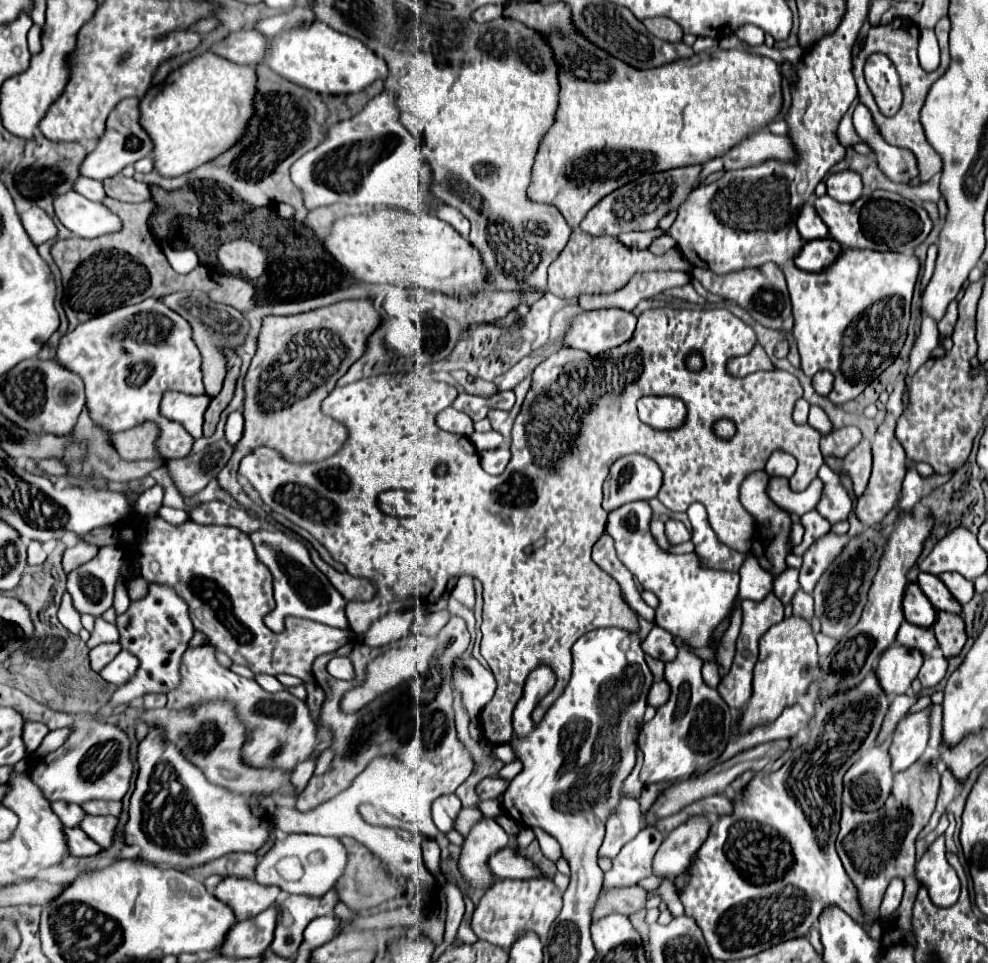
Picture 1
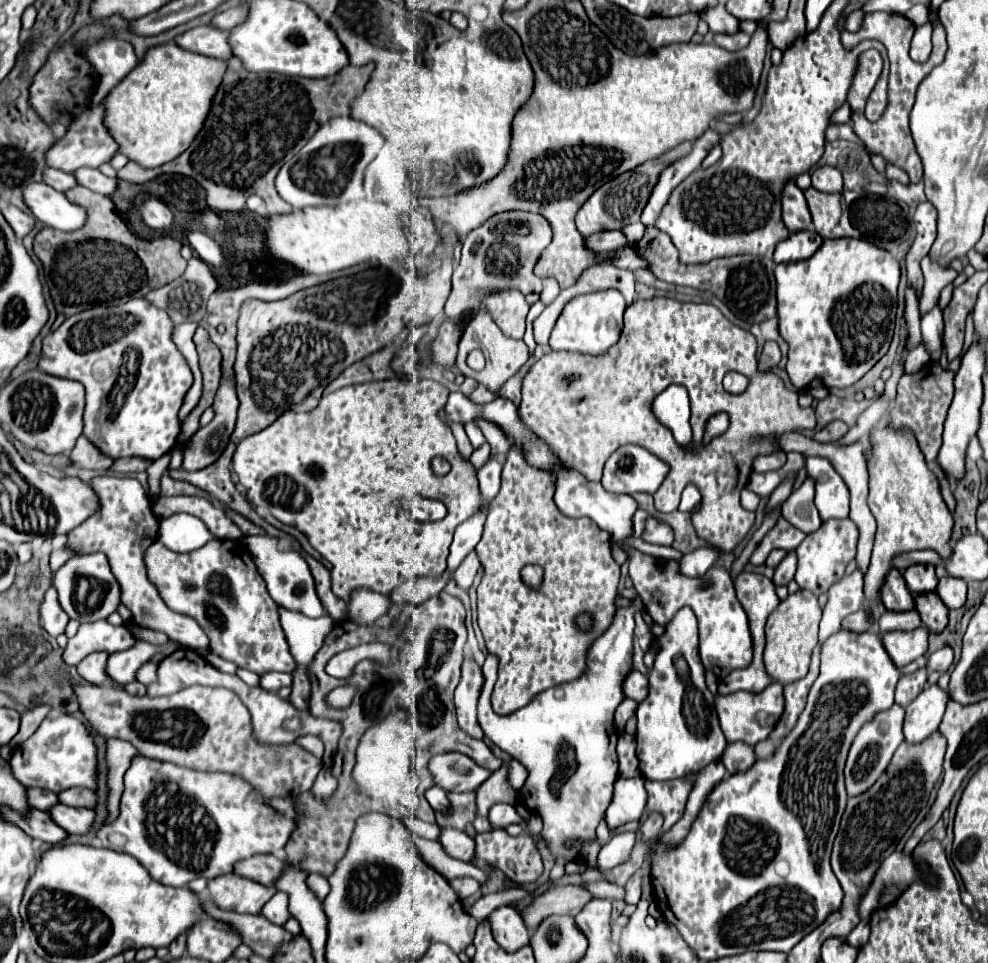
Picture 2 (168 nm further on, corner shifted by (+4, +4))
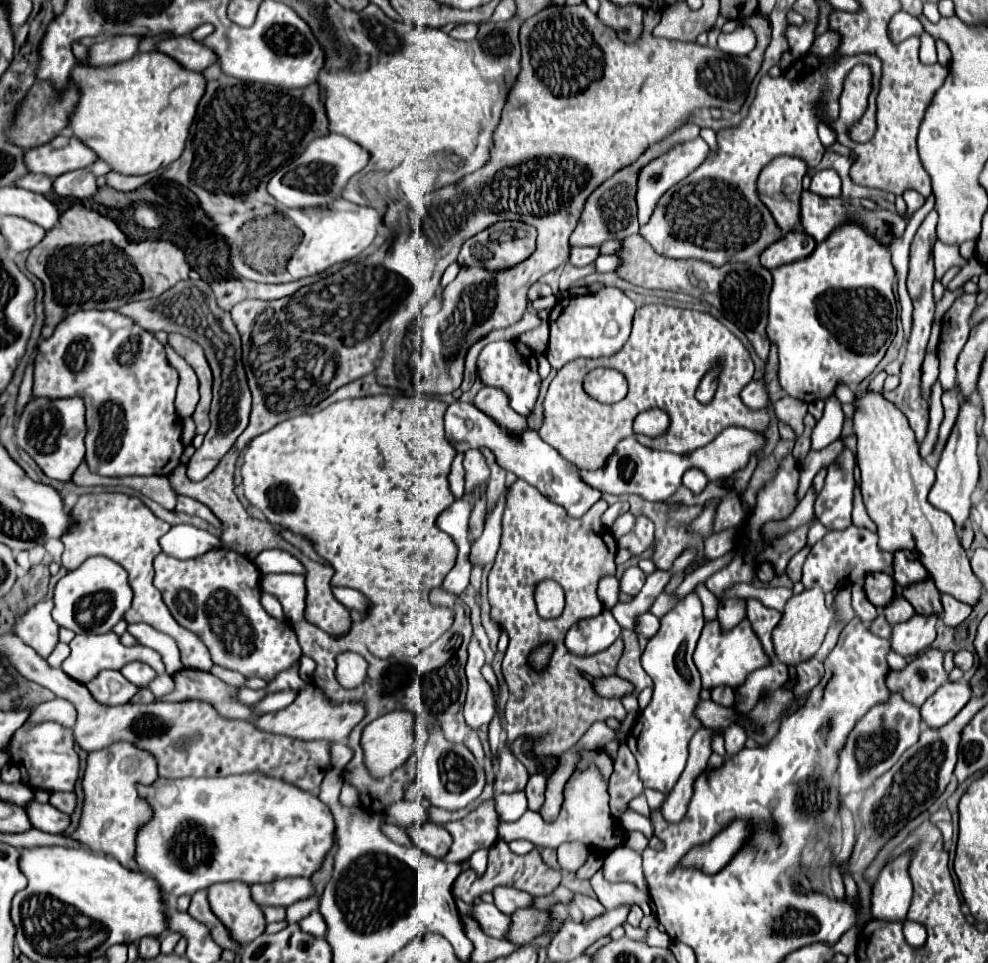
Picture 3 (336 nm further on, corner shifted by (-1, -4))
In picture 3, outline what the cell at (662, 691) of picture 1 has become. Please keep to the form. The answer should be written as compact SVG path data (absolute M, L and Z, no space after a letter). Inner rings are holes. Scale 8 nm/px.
M616 675L590 679L590 683L592 683L594 693L600 695L600 697L616 697L616 699L622 699L626 693L632 693L634 691L634 687L628 681L616 677Z

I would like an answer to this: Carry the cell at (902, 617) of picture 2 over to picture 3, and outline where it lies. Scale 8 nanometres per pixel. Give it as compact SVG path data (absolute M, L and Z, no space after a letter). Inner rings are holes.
M896 587L892 601L884 607L884 617L888 619L890 625L896 625L896 623L902 623L902 621L910 619L910 615L914 615L914 607L902 597L900 587Z

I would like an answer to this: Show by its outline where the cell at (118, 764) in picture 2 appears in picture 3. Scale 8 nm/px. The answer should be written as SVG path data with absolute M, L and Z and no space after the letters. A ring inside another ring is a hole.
M128 741L112 743L100 751L90 751L84 779L82 779L82 817L78 829L70 839L78 841L90 851L106 853L116 857L126 869L140 871L134 853L136 853L136 833L142 825L152 819L152 807L136 791L136 785L154 785L158 779L158 763L150 751L142 751Z

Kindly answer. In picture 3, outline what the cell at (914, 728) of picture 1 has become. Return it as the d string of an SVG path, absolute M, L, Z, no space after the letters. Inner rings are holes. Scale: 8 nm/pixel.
M946 681L926 703L920 707L922 721L928 727L946 725L972 697L970 683L962 681Z

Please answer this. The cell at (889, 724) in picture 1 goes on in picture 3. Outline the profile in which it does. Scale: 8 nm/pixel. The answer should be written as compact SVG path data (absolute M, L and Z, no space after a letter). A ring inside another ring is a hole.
M930 647L910 659L904 669L890 671L886 677L886 687L920 707L942 683L948 681L948 673L944 671L942 663L944 653Z

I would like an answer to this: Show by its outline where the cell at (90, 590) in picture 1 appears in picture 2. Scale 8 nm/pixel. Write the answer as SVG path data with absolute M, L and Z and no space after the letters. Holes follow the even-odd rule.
M89 553L71 557L53 577L53 585L59 593L59 603L71 619L79 623L89 623L97 619L107 619L119 605L119 583L115 581L107 555L105 553Z

